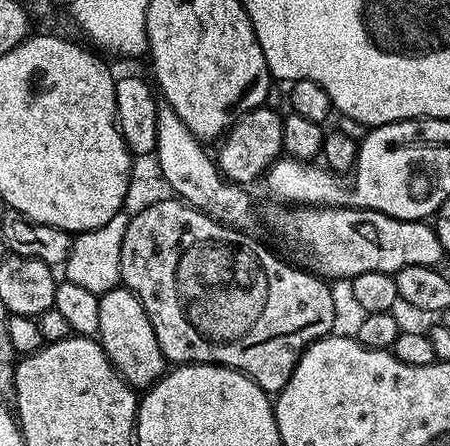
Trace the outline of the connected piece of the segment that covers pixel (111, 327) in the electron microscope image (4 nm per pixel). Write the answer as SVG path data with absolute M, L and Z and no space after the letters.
M119 286L99 297L97 339L123 377L138 390L150 387L166 370L166 359L160 350L154 327L134 292Z

